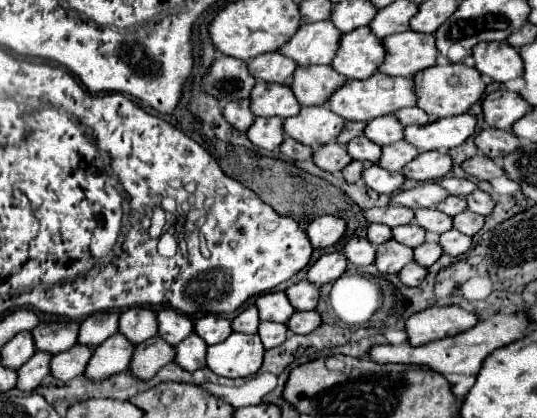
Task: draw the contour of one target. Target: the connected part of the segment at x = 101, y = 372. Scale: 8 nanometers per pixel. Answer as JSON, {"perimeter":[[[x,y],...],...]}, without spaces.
{"perimeter":[[[114,334],[108,340],[104,340],[92,354],[88,366],[86,366],[86,376],[92,380],[102,380],[106,376],[118,374],[128,368],[128,362],[134,354],[134,344],[124,338],[124,334]]]}

